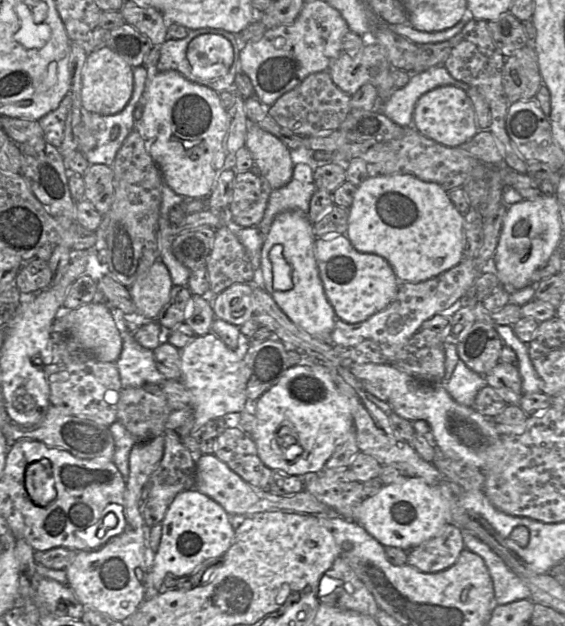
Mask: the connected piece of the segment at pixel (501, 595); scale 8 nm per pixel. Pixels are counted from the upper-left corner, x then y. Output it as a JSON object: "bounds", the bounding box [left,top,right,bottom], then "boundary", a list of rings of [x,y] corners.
{"bounds":[461,530,530,606],"boundary":[[[461,530],[465,549],[479,555],[489,570],[494,588],[495,603],[499,606],[518,600],[530,599],[527,585],[505,564],[505,562],[471,532]]]}

